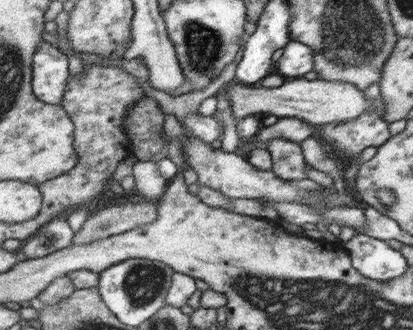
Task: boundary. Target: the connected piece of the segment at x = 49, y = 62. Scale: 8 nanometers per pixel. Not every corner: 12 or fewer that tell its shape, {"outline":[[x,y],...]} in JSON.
{"outline":[[40,41],[34,55],[33,91],[61,104],[70,70],[62,49]]}

